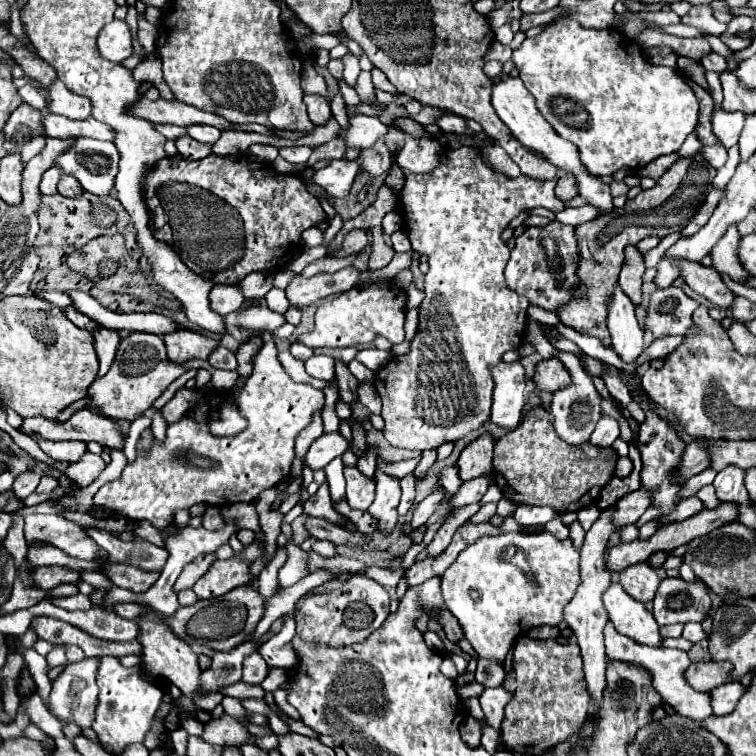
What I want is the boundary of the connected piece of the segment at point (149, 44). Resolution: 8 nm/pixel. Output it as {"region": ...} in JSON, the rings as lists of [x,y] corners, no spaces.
{"region":[[[139,14],[139,28],[137,28],[137,38],[139,38],[139,44],[149,52],[153,54],[157,50],[157,26],[149,24],[145,14]]]}

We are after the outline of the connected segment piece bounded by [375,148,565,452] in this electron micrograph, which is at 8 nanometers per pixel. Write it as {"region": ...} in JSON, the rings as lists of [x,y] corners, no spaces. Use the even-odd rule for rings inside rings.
{"region":[[[457,148],[457,150],[447,150],[443,156],[441,156],[441,164],[427,172],[427,174],[411,174],[405,170],[405,186],[403,186],[403,192],[401,192],[401,202],[403,202],[403,208],[405,208],[405,232],[413,244],[413,250],[427,256],[429,260],[429,272],[425,274],[425,300],[421,302],[419,306],[419,326],[417,326],[417,334],[413,338],[413,344],[411,344],[411,352],[407,356],[395,356],[385,368],[381,368],[377,374],[375,374],[375,388],[381,396],[381,402],[383,402],[383,420],[385,420],[385,428],[383,428],[383,434],[387,438],[389,444],[397,446],[397,448],[407,448],[407,450],[417,450],[417,452],[423,452],[423,450],[433,450],[433,448],[439,448],[441,444],[445,442],[457,442],[459,438],[463,438],[465,434],[481,428],[489,416],[491,416],[491,392],[493,392],[493,380],[491,380],[491,368],[495,364],[499,364],[503,352],[507,350],[517,350],[523,342],[523,330],[525,330],[525,324],[527,324],[527,298],[519,296],[517,292],[509,290],[507,284],[505,284],[505,276],[503,276],[503,268],[509,260],[509,248],[505,246],[505,242],[501,242],[501,232],[505,230],[505,226],[515,218],[519,216],[523,210],[527,208],[533,208],[533,206],[543,206],[551,212],[561,212],[565,208],[565,204],[555,196],[555,182],[545,182],[545,180],[535,180],[535,178],[529,178],[529,176],[517,176],[517,178],[509,178],[501,172],[495,172],[491,170],[479,150],[475,148]],[[421,390],[425,390],[427,394],[427,400],[429,402],[419,402],[419,394]]]}

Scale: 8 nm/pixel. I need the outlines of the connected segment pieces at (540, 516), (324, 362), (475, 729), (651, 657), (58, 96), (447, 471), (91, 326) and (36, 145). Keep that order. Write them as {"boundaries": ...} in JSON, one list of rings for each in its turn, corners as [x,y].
{"boundaries":[[[[519,506],[515,510],[515,522],[525,528],[545,526],[557,512],[547,506]]],[[[311,356],[305,362],[305,370],[321,380],[333,380],[335,378],[335,360],[329,356]]],[[[471,718],[471,722],[461,724],[461,738],[469,746],[479,746],[481,744],[481,728],[485,722],[479,722],[477,718]]],[[[607,622],[603,634],[605,634],[605,648],[607,648],[609,660],[625,660],[625,662],[631,662],[631,664],[637,664],[637,666],[647,668],[653,674],[653,686],[665,698],[665,702],[675,708],[677,714],[687,716],[691,720],[705,720],[705,718],[713,716],[711,696],[707,692],[693,690],[691,684],[687,682],[685,674],[683,674],[683,670],[687,670],[687,666],[691,664],[691,660],[689,660],[689,656],[687,656],[685,650],[639,646],[639,642],[631,642],[631,638],[621,636],[619,632],[615,632],[615,628],[613,628],[611,622]]],[[[61,80],[49,86],[49,112],[71,120],[87,120],[91,116],[91,100],[71,92]]],[[[457,466],[443,468],[443,470],[441,470],[441,476],[439,476],[439,484],[441,484],[449,494],[455,494],[455,490],[459,490],[459,486],[461,486],[461,478],[459,478]]],[[[69,306],[64,310],[67,318],[71,320],[79,328],[83,328],[92,332],[97,330],[97,323],[94,320],[91,320],[88,316],[77,311],[73,306]]],[[[21,104],[15,108],[5,124],[5,152],[17,152],[21,154],[23,162],[31,160],[39,150],[43,150],[47,142],[47,134],[43,128],[43,112],[29,106]]]]}

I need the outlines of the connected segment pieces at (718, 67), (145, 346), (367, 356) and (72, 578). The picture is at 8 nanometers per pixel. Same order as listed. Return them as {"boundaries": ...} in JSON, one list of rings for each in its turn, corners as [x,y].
{"boundaries":[[[[711,52],[711,54],[705,54],[703,56],[703,66],[705,70],[715,70],[715,72],[723,72],[727,68],[727,60],[717,54],[717,52]]],[[[131,332],[129,336],[125,336],[121,340],[111,370],[103,378],[95,380],[89,386],[91,402],[87,408],[95,410],[97,414],[103,414],[107,418],[135,420],[137,416],[141,416],[143,412],[147,412],[151,408],[151,404],[167,390],[167,386],[173,380],[177,380],[181,374],[185,374],[191,368],[209,370],[212,373],[211,383],[217,391],[231,389],[239,377],[237,370],[216,369],[205,360],[193,359],[187,362],[187,366],[175,366],[175,362],[171,362],[167,358],[165,342],[161,336],[149,334],[149,332]]],[[[377,348],[359,350],[357,356],[355,356],[355,360],[359,360],[361,364],[365,364],[373,372],[377,372],[381,366],[385,366],[391,360],[391,352],[383,352],[383,350],[377,350]]],[[[41,566],[37,572],[35,572],[35,584],[43,590],[49,590],[49,588],[55,588],[57,584],[77,584],[77,581],[81,578],[79,572],[75,570],[67,570],[67,568],[61,568],[61,566]]]]}

